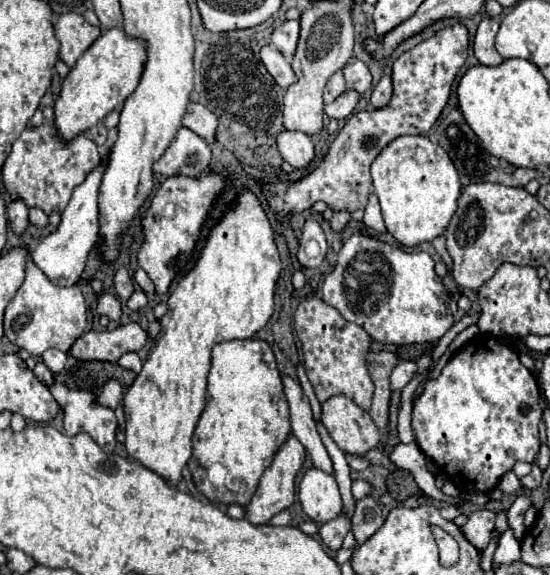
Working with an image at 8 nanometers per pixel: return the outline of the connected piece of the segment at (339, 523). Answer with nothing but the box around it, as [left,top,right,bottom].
[320,513,350,549]

